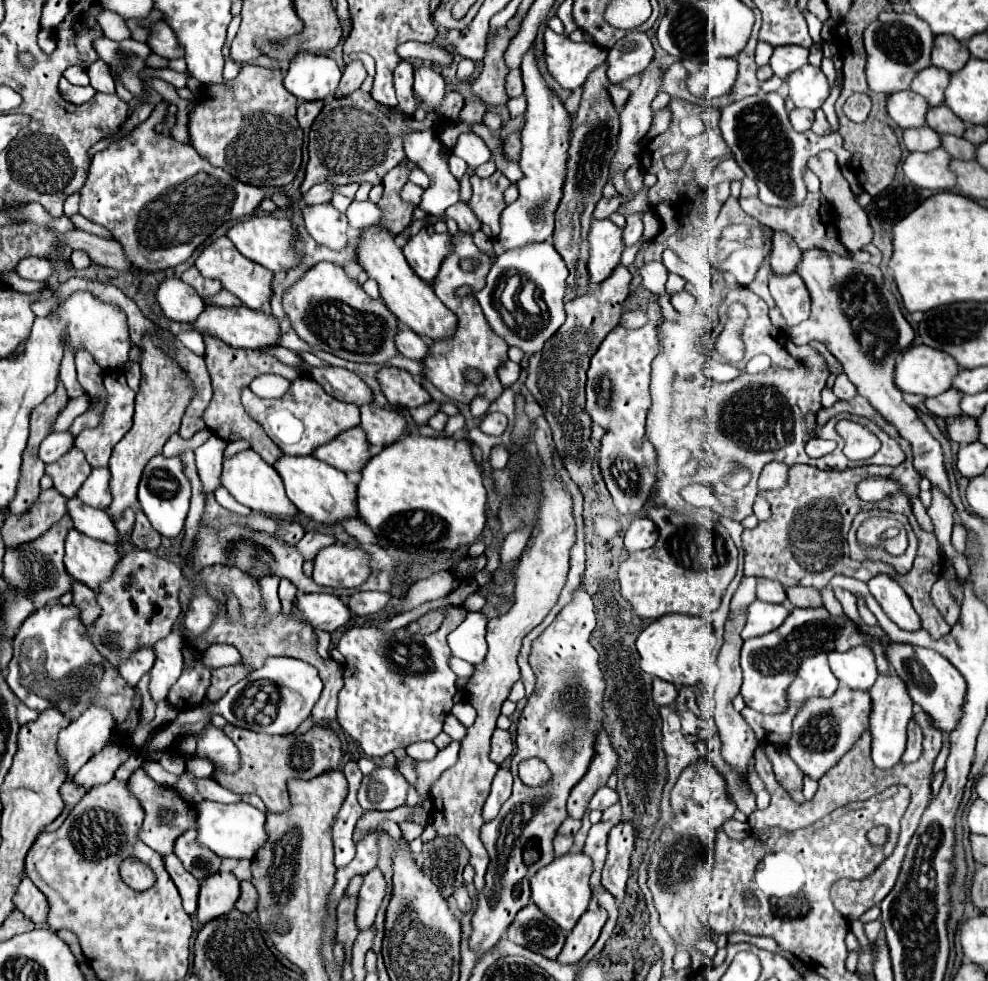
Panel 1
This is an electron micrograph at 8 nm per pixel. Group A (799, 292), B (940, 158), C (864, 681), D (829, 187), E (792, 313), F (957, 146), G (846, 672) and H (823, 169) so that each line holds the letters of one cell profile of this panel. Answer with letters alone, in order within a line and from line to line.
A E
B
C G
D H
F

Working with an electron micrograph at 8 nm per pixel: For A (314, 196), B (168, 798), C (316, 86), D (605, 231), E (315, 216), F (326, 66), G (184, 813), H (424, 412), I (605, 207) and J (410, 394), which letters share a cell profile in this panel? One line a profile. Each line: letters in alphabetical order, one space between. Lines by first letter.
A
B G
C F
D
E
H
I
J

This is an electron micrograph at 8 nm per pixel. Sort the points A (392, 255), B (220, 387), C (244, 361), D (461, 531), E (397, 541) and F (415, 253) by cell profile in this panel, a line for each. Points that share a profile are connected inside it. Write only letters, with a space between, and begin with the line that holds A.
A
B C
D E
F

